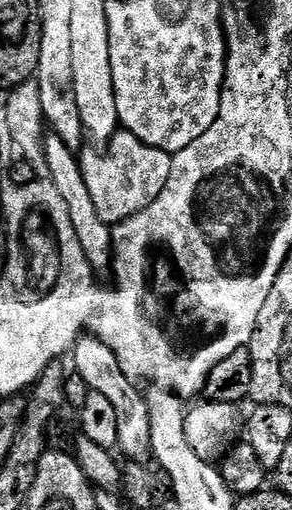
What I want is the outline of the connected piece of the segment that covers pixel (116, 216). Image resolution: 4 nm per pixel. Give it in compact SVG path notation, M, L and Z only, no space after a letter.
M126 131L116 132L110 142L108 153L98 153L90 147L82 150L79 166L85 179L85 187L89 187L89 195L93 199L93 207L97 207L97 215L109 226L116 226L120 221L128 221L137 215L149 203L153 203L173 171L172 154L161 151L157 147L149 147L137 139L137 135Z

